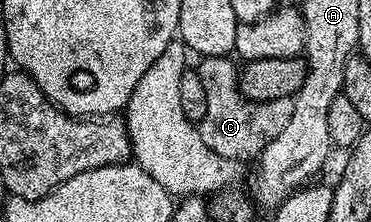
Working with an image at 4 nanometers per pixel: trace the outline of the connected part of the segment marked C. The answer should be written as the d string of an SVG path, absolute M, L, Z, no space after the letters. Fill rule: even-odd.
M206 55L200 60L201 67L196 68L197 75L203 81L203 89L207 89L207 113L201 119L199 130L203 141L207 141L207 145L211 149L215 149L215 153L219 153L219 157L238 161L256 160L262 149L272 139L279 137L279 133L283 133L283 125L287 125L293 112L293 100L275 99L266 103L252 103L251 100L244 99L237 88L238 64L233 64L231 60L232 58L223 55Z

